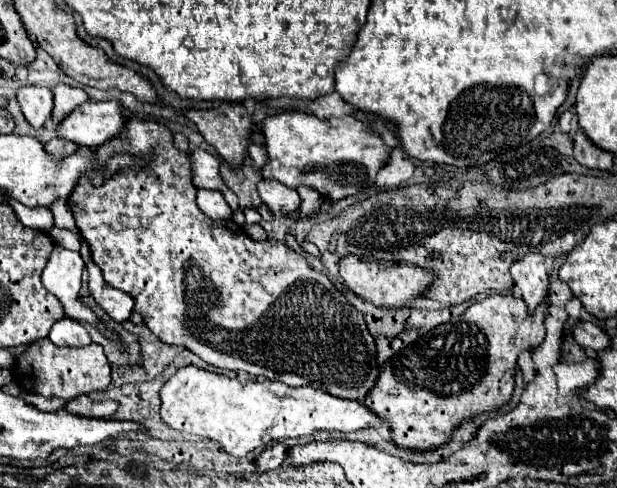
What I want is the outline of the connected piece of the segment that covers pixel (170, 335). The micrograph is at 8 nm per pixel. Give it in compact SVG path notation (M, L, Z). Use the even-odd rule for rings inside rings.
M130 116L128 130L124 134L120 134L120 138L114 138L112 142L106 142L104 146L98 148L100 158L108 158L108 154L116 154L116 150L128 150L132 154L148 154L148 150L156 150L156 162L152 162L152 166L148 166L148 170L144 170L144 174L120 174L120 178L112 178L112 182L104 182L104 186L100 186L100 188L80 186L80 190L76 190L76 194L72 194L72 198L68 200L68 206L74 212L76 224L82 232L82 236L90 244L92 260L102 270L106 284L110 284L112 288L118 288L122 292L128 292L136 298L134 310L144 316L146 326L156 336L160 336L162 342L184 346L212 366L234 370L234 372L242 370L254 378L262 376L262 378L270 378L270 380L282 380L288 386L316 386L316 388L320 388L336 398L364 400L364 396L368 394L368 390L376 382L378 360L376 360L374 340L368 334L368 328L366 328L362 314L334 288L334 284L326 278L326 274L314 272L306 264L306 260L300 254L296 254L292 248L288 248L284 242L278 242L278 240L254 242L232 220L212 220L212 218L204 216L196 204L196 188L194 188L192 176L190 176L190 158L188 158L188 154L180 154L178 150L172 150L172 142L168 142L168 138L172 138L172 132L164 124L144 122L144 120Z

